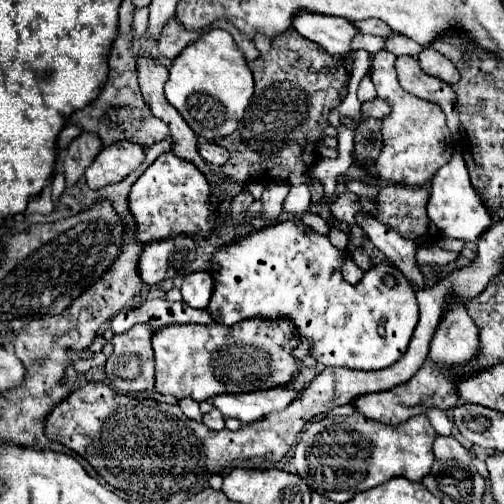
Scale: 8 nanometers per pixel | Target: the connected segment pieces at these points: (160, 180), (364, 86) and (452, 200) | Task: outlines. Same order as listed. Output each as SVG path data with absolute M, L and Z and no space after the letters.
M171 152L159 156L133 184L129 192L129 208L139 226L141 242L155 242L163 238L171 238L177 234L201 234L209 236L213 224L209 216L213 216L209 204L209 182L207 178L187 160L173 156Z
M364 77L358 87L357 97L363 104L365 102L374 100L377 97L377 92L370 77Z
M455 152L453 158L449 160L449 164L439 168L437 174L433 176L427 214L445 236L451 236L451 238L457 238L463 242L477 242L479 236L491 226L491 214L485 208L481 194L473 188L473 184L469 180L461 152Z

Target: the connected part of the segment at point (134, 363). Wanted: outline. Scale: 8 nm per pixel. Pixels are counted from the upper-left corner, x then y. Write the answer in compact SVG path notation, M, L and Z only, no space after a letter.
M135 324L127 332L113 336L113 352L105 362L105 372L117 392L129 394L155 388L155 358L151 348L151 334L153 330L149 324Z

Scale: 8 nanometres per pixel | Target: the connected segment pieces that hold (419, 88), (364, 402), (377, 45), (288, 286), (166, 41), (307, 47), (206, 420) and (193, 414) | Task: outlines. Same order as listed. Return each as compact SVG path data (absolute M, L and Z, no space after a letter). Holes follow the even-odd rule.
M399 56L395 60L395 70L399 76L399 84L403 90L417 98L433 100L447 116L447 126L453 136L457 136L460 129L460 118L457 106L455 106L455 94L449 84L441 82L439 78L433 78L425 74L419 68L419 62L411 56Z
M423 364L421 370L403 386L395 386L391 390L385 390L385 392L375 392L375 394L365 394L361 398L355 400L355 406L357 406L357 412L361 412L363 416L371 418L371 420L379 420L383 424L401 424L405 418L409 416L415 416L419 412L423 412L425 408L429 406L435 406L435 408L441 408L441 410L447 410L447 408L453 408L457 406L459 402L459 396L451 384L449 388L449 368L435 368L433 364Z
M355 36L353 38L353 50L367 50L371 54L377 54L379 50L385 48L385 38L379 38L379 36Z
M301 218L279 222L215 252L211 258L215 292L207 310L225 326L251 318L287 318L297 330L299 346L307 340L311 356L323 366L387 368L403 356L417 326L419 310L413 286L387 262L371 266L363 280L353 286L341 276L343 258L343 250L334 247L328 237L315 232ZM387 272L395 272L395 288L383 284ZM379 326L385 328L385 336L379 334Z
M169 20L169 24L165 24L163 32L161 32L161 38L159 38L159 52L165 60L175 60L179 56L179 52L183 48L187 48L189 44L193 44L203 32L195 34L195 32L187 32L183 30L183 26L179 22Z
M291 30L273 38L271 50L257 60L247 62L253 78L255 78L255 96L251 98L249 106L245 108L245 116L239 122L237 132L215 140L223 148L229 150L231 158L221 166L225 176L253 176L253 178L273 178L285 180L287 184L307 184L311 190L311 202L319 202L323 198L323 184L309 176L313 164L317 164L317 148L315 142L321 138L327 124L327 112L341 104L341 90L347 88L349 70L341 56L329 56L323 48L313 44L311 40L303 38L299 32Z
M213 408L209 414L203 414L203 424L213 430L221 430L225 426L225 418L221 416L221 412L217 412L217 408Z
M183 398L183 400L179 400L179 406L181 406L181 410L183 410L183 414L185 414L187 418L201 420L201 410L199 410L199 404L197 404L195 400Z

